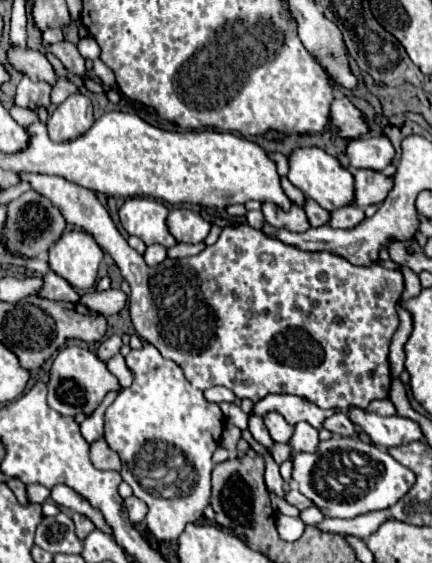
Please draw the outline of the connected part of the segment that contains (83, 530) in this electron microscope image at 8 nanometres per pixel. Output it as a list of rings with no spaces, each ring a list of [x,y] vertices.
[[[72,514],[72,520],[74,520],[74,524],[76,524],[76,536],[80,538],[80,540],[84,540],[92,530],[94,530],[94,524],[86,518],[86,516],[82,516],[82,514]]]

